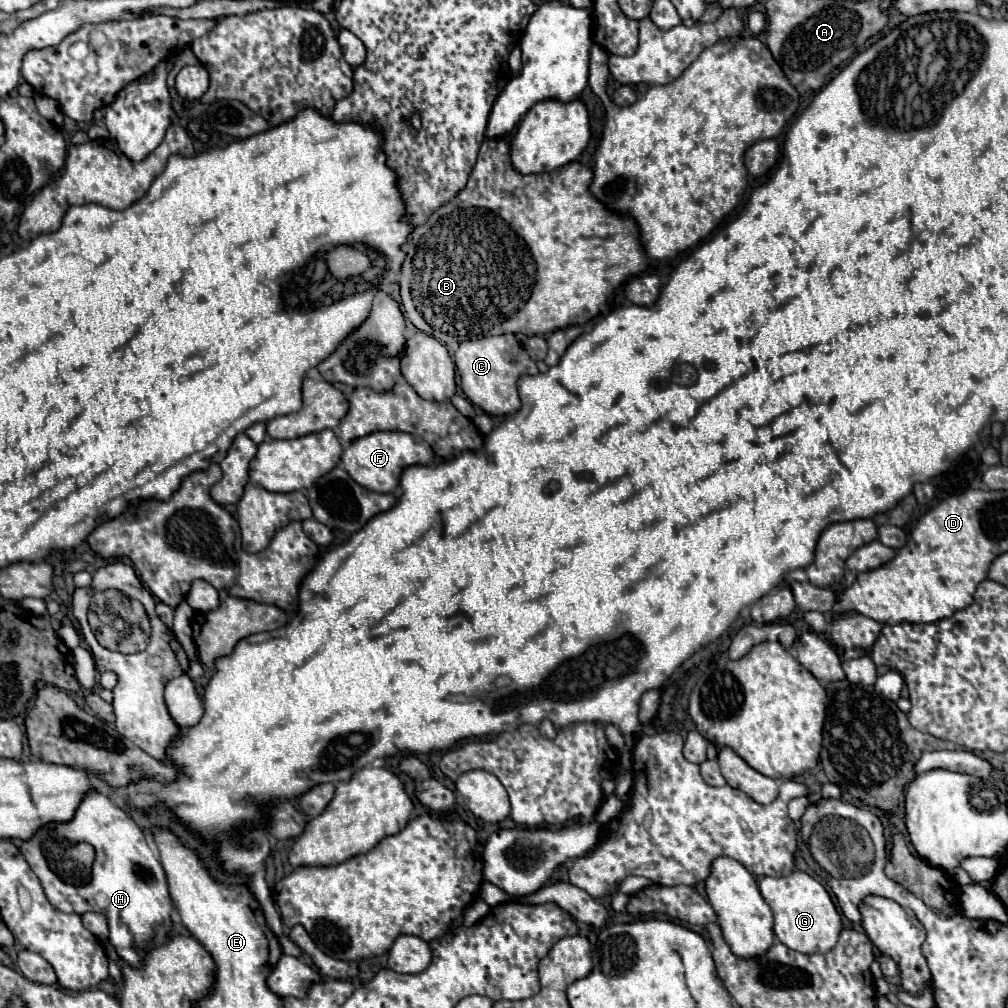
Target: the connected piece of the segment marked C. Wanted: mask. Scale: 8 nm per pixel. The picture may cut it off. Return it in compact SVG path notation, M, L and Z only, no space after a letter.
M513 334L463 342L455 352L455 364L461 376L461 390L465 392L465 396L491 416L505 416L509 412L517 412L517 408L521 408L517 396L519 376L537 374L535 362L529 358L525 348L517 342Z

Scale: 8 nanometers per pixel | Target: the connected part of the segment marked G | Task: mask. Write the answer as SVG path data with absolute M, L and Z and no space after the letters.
M795 870L785 878L763 878L759 882L759 890L773 910L775 918L775 936L791 950L803 954L829 952L839 938L841 932L841 916L835 910L831 896L813 876L807 872Z

